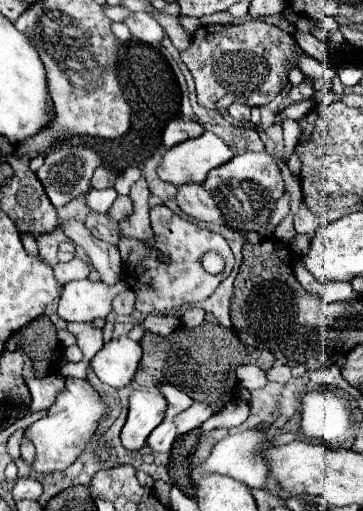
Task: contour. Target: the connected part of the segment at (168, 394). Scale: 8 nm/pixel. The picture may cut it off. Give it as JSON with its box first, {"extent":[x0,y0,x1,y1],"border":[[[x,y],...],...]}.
{"extent":[157,384,193,418],"border":[[[161,384],[161,386],[157,386],[157,390],[159,390],[159,392],[165,396],[165,400],[167,400],[167,412],[165,412],[167,418],[177,416],[177,412],[183,412],[185,408],[189,408],[189,406],[193,404],[193,400],[191,400],[185,392],[181,392],[179,388],[175,388],[175,386],[171,386],[171,384]]]}

